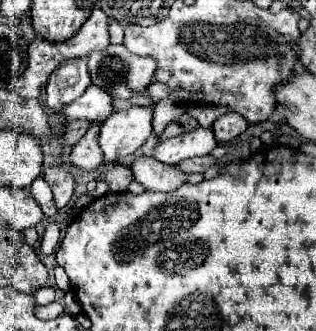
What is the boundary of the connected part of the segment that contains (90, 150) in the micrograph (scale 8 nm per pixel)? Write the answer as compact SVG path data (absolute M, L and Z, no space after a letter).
M92 121L86 135L74 145L72 153L70 153L70 163L80 167L80 169L96 169L104 163L102 159L102 151L98 147L98 123Z

